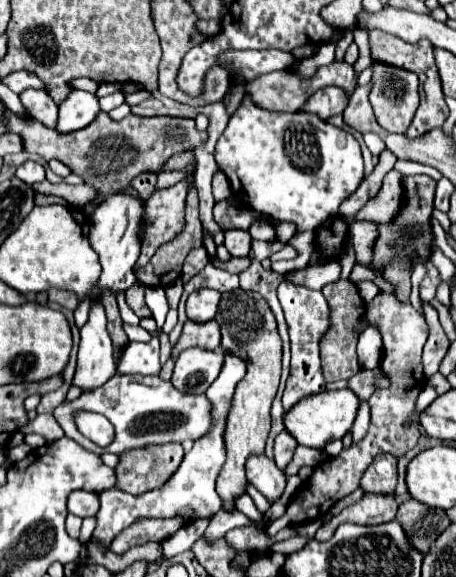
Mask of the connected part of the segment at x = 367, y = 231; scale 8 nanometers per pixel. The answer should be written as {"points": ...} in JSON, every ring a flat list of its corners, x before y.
{"points":[[355,220,349,230,351,246,355,250,357,264,369,264,373,260,373,246,377,242,377,230,379,224,371,220]]}

